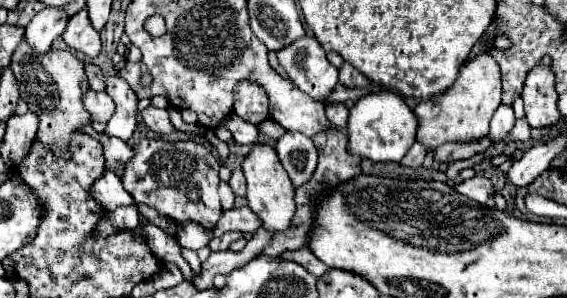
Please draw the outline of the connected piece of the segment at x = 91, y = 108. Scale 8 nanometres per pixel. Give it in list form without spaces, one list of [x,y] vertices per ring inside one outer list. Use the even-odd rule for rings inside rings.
[[[88,91],[84,97],[82,97],[82,105],[84,109],[90,113],[90,119],[92,123],[94,121],[100,121],[100,123],[106,123],[112,113],[114,113],[114,103],[110,101],[110,97],[102,91],[102,93],[96,93],[96,91]]]

